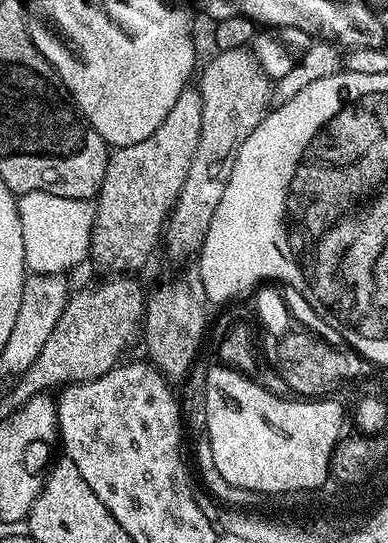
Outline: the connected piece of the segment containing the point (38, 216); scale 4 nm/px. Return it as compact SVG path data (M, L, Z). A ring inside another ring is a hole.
M46 192L23 194L17 202L19 222L23 226L25 266L30 273L49 276L68 274L89 256L96 207L90 201L59 198Z

